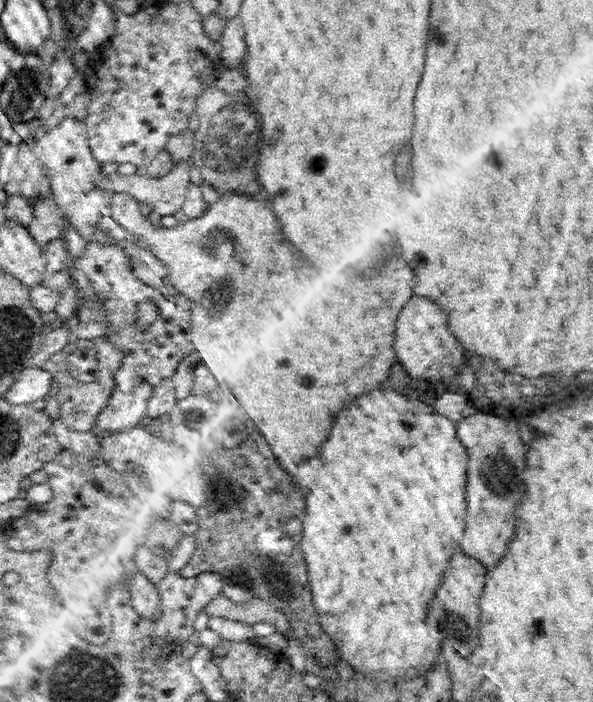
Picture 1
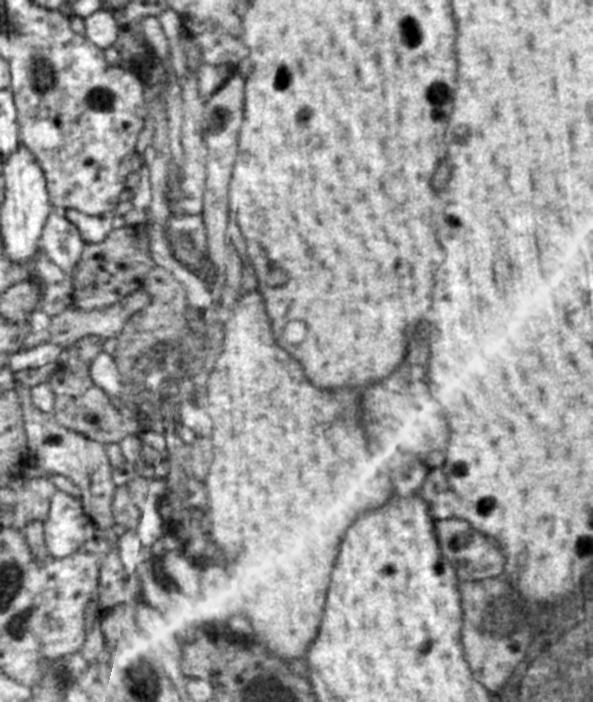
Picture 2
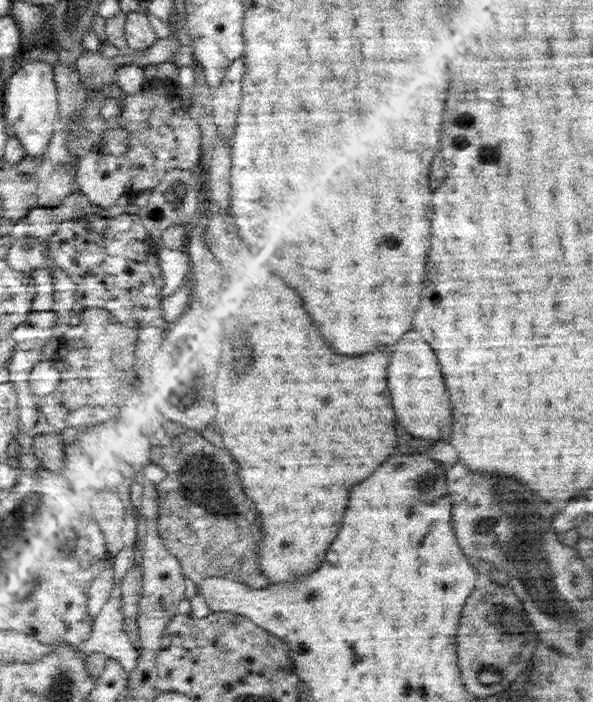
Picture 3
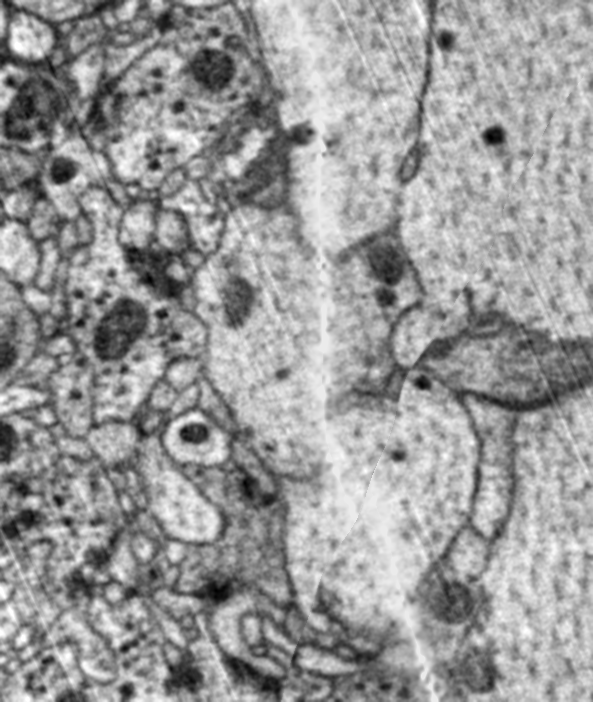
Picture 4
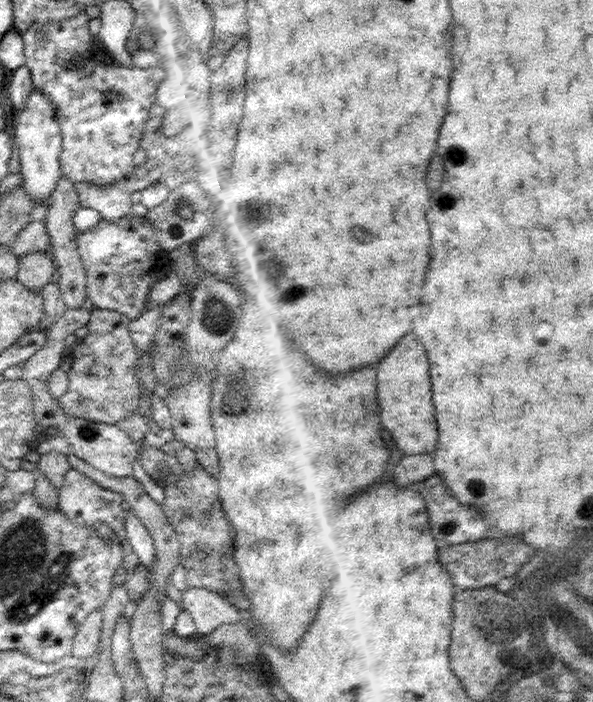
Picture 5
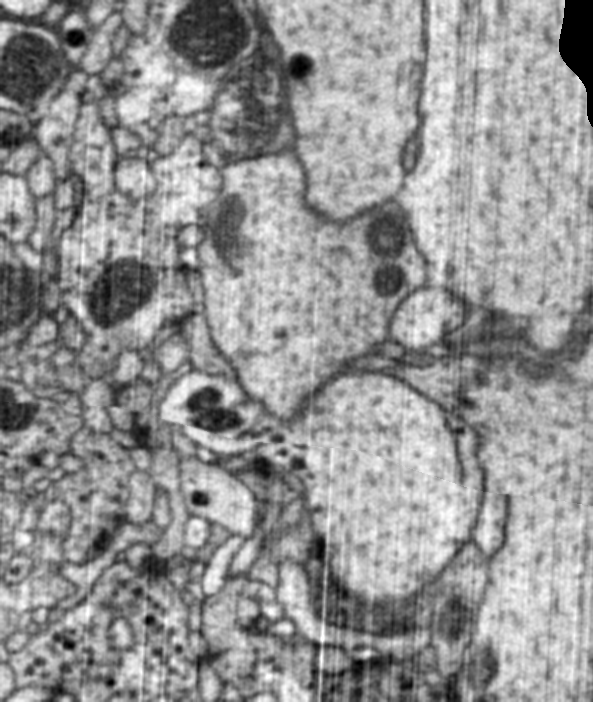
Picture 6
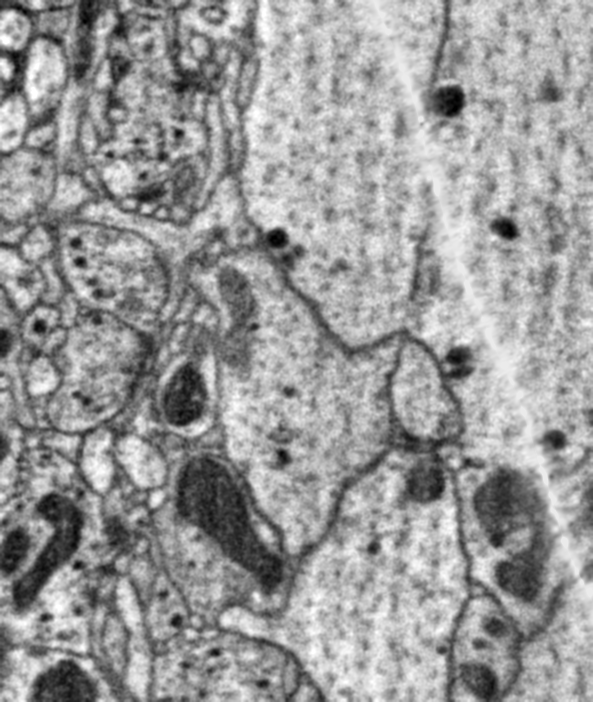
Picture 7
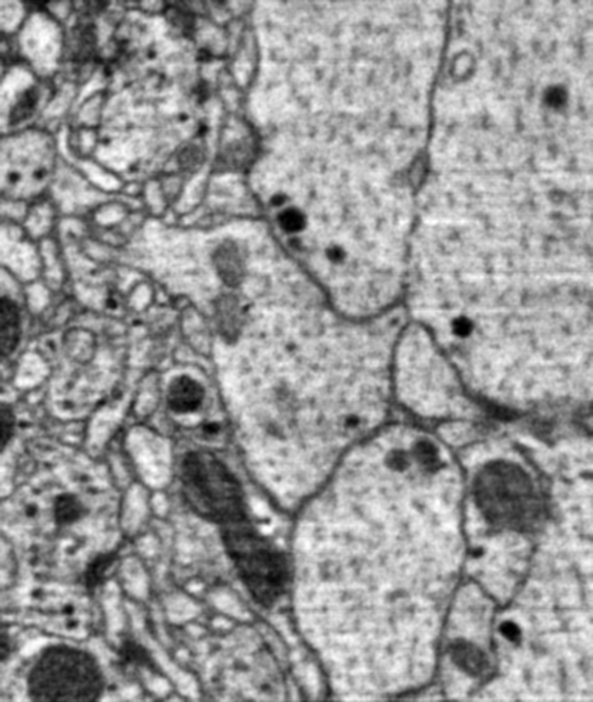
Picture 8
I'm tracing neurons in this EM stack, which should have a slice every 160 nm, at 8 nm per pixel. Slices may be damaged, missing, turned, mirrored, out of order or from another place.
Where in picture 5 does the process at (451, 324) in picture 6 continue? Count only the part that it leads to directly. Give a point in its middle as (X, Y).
(404, 396)

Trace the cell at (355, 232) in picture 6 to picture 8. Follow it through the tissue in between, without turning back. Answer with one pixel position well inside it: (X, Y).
(300, 385)

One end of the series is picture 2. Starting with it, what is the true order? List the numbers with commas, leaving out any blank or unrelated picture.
2, 5, 3, 7, 8, 1, 4, 6

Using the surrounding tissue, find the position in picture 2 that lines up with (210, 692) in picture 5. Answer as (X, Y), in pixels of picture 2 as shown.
(218, 657)

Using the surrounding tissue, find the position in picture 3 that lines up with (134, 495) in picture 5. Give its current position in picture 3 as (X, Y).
(136, 477)

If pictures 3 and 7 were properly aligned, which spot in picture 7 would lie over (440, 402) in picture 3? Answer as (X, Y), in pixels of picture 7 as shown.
(437, 417)

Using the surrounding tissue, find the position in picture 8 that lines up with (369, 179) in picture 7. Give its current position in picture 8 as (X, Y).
(366, 171)

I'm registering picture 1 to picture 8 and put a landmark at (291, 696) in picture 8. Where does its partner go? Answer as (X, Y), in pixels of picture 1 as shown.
(306, 700)

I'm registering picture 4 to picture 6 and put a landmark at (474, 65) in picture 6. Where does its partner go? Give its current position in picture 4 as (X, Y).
(476, 72)

